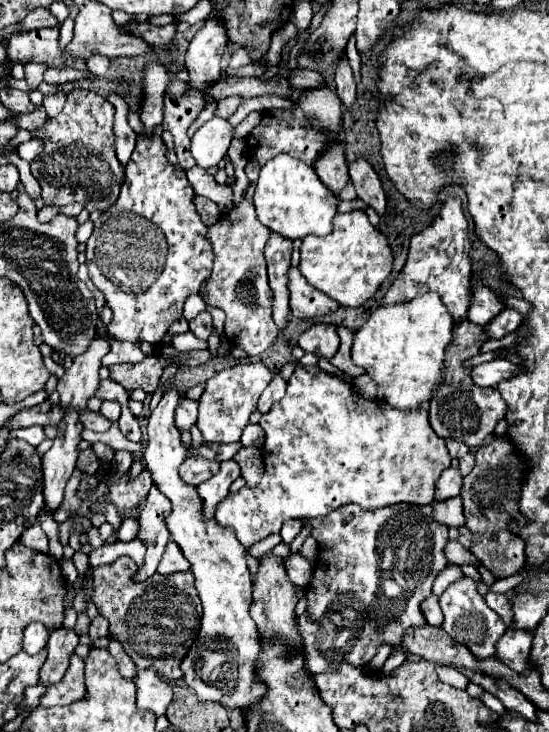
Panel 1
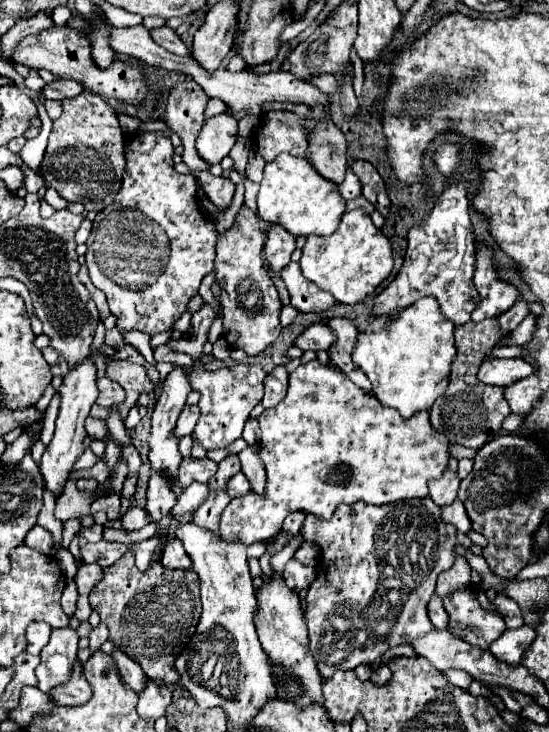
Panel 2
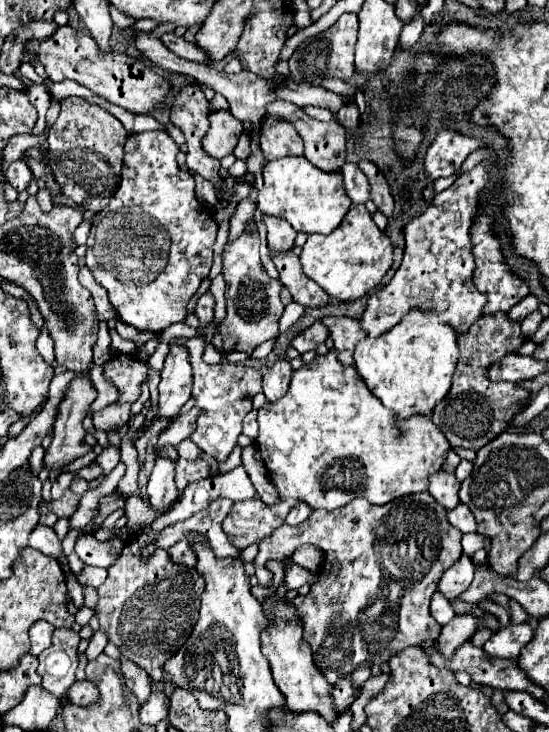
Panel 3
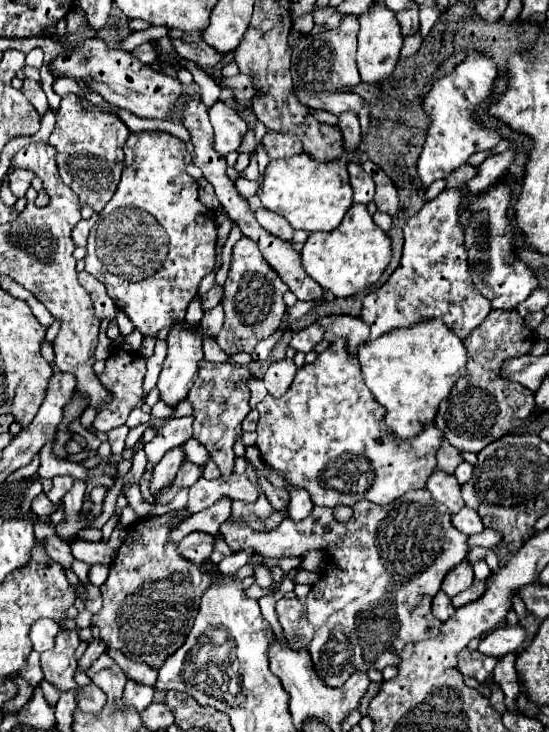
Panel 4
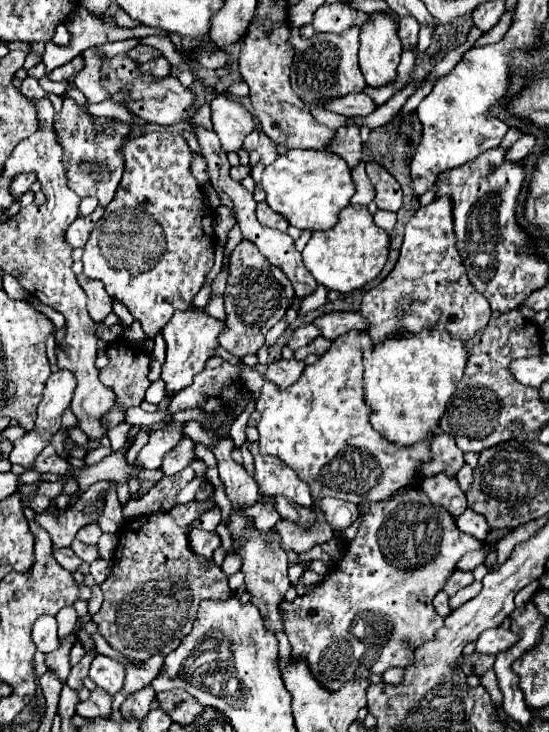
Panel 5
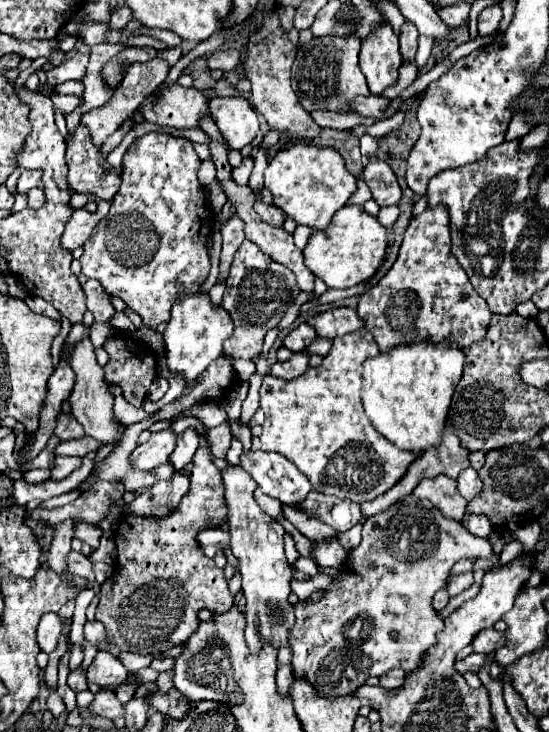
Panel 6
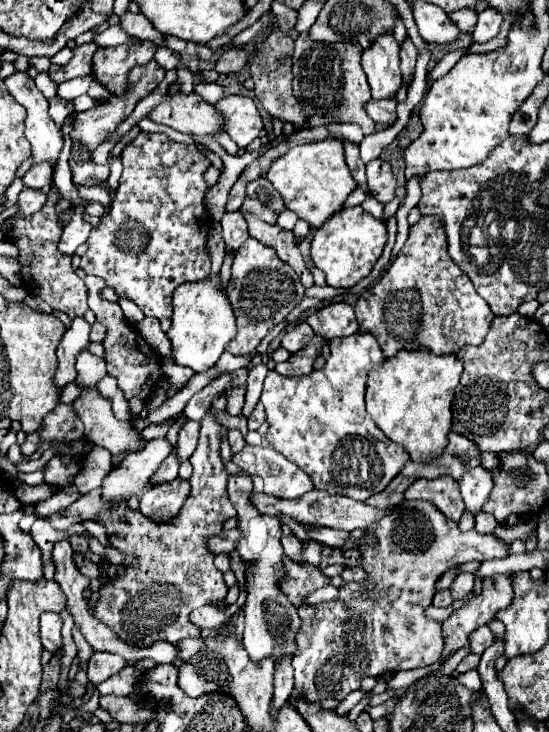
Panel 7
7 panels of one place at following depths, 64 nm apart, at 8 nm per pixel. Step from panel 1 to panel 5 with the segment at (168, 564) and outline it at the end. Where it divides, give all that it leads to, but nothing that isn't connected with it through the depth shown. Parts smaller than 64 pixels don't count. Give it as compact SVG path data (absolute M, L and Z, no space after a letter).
M194 528L188 534L188 546L196 556L212 560L212 552L220 546L220 538L214 532L206 532L206 530Z

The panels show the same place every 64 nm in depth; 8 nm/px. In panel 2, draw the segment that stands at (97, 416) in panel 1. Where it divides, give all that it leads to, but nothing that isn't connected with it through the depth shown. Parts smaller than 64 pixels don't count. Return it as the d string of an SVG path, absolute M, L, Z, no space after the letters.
M88 416L88 420L86 420L86 432L92 438L104 438L108 434L108 428L106 428L106 422L104 420Z

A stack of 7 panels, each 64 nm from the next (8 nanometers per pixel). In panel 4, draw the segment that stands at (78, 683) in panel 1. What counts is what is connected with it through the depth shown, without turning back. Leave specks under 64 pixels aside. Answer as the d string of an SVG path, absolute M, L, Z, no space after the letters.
M88 684L88 686L82 686L76 690L76 702L78 702L78 708L82 712L96 714L104 708L106 694L96 684Z

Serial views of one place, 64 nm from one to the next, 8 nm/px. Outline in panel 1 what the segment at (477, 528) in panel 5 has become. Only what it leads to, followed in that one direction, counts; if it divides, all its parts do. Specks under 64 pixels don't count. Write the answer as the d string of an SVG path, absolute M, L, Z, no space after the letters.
M454 496L452 500L434 500L432 502L434 516L446 526L462 526L464 524L464 514L462 514L462 499Z

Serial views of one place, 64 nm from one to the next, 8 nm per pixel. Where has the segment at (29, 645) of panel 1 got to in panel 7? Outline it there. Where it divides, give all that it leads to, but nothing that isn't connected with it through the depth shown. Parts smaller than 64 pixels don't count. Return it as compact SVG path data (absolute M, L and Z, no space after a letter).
M44 612L40 616L40 640L44 650L56 652L62 646L62 618L58 612Z

